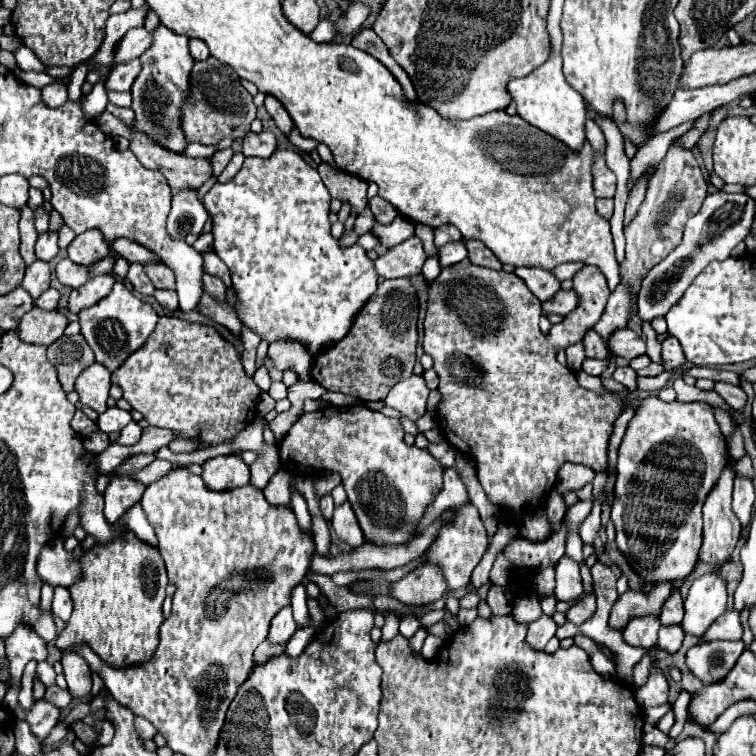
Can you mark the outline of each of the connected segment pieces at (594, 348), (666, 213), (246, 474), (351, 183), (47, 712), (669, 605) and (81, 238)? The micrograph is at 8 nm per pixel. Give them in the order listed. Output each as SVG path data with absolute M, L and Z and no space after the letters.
M586 332L584 336L584 348L586 348L586 356L588 358L598 358L598 360L604 360L608 356L608 348L606 344L602 342L602 338L596 334L596 332Z
M672 142L662 162L654 168L654 176L648 182L646 198L640 204L636 216L630 224L624 226L626 254L620 264L620 284L628 284L632 296L640 292L644 276L680 244L684 224L700 210L706 198L706 188L708 184L700 172L692 150L680 148Z
M218 456L202 466L202 480L210 490L232 490L250 482L250 468L240 456Z
M324 162L318 166L318 172L320 172L332 198L348 200L356 212L360 212L368 204L368 200L366 200L366 186L368 184L364 180L360 180L358 176L334 170Z
M38 700L30 710L24 710L20 704L16 706L16 718L24 720L30 724L32 732L36 734L38 740L44 740L50 730L58 724L60 720L60 708L50 704L48 700Z
M674 590L674 596L666 600L666 604L662 606L662 614L660 614L660 624L662 626L670 626L670 624L680 624L684 616L684 608L682 608L682 596L680 590Z
M98 230L78 234L68 246L68 258L80 266L96 264L96 260L104 256L108 256L108 244L104 244L104 238Z

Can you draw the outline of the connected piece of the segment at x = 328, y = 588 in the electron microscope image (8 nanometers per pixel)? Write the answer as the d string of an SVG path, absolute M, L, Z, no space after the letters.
M308 570L306 576L308 576L310 582L318 584L322 596L326 596L328 602L330 602L338 612L342 612L342 610L352 610L352 608L364 608L364 606L368 608L368 606L372 606L372 600L370 600L370 598L366 598L366 596L362 596L362 594L352 594L352 592L348 592L344 586L336 586L336 584L332 582L332 578L328 578L328 576L314 574L314 572L310 572L310 570Z

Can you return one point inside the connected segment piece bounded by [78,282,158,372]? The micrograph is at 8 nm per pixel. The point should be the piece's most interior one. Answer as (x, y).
(119, 324)

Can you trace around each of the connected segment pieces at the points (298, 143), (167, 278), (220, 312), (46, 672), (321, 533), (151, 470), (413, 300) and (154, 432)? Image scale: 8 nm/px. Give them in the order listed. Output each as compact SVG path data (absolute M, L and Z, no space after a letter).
M294 128L292 130L292 134L288 136L288 140L298 148L298 150L302 150L302 152L312 152L312 150L316 150L316 146L318 146L318 142L316 140L312 140L312 138L304 138L304 136L300 136L300 132L298 132L298 128Z
M148 264L146 268L146 274L150 276L152 284L160 290L176 290L176 278L174 278L174 272L166 266L166 264Z
M206 274L202 278L202 296L198 302L198 312L210 320L226 326L234 336L242 336L242 322L238 320L234 308L226 300L226 286L220 278Z
M46 661L40 662L36 669L35 677L38 678L48 688L54 684L57 674L55 673L53 667Z
M318 514L318 528L312 528L314 532L314 546L316 546L316 552L326 556L328 554L328 548L330 548L330 530L326 526L326 520L322 514Z
M154 460L150 466L146 466L146 468L142 468L140 472L136 472L136 474L132 474L130 478L132 480L136 480L136 482L140 482L140 484L150 484L150 482L156 482L160 476L164 476L164 474L168 474L172 470L172 464L170 462L166 462L166 460Z
M410 278L384 280L376 294L358 312L350 332L314 358L312 380L326 390L356 396L360 400L384 400L392 384L408 378L416 362L418 344L418 292Z
M148 426L148 428L142 430L142 438L140 438L138 444L134 444L134 450L136 450L136 454L138 452L154 454L160 448L168 446L174 438L176 438L176 432L168 432L168 430L160 430L160 428Z

